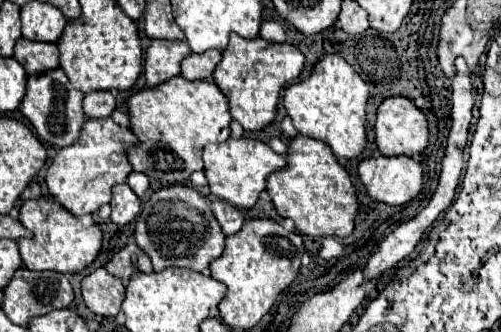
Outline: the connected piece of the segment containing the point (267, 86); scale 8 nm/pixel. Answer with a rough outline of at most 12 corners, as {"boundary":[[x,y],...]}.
{"boundary":[[232,33],[214,83],[246,131],[304,69],[292,43]]}

